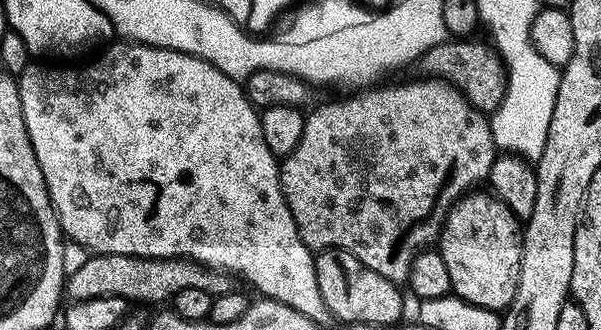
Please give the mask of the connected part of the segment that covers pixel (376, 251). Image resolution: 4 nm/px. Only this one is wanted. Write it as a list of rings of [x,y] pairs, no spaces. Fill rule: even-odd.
[[[441,78],[422,79],[426,80],[410,80],[407,84],[386,84],[383,88],[370,86],[365,90],[355,91],[358,93],[348,97],[347,100],[330,100],[319,108],[311,107],[309,109],[311,112],[305,113],[304,134],[300,134],[300,142],[296,150],[292,150],[292,154],[288,154],[281,161],[278,173],[282,183],[282,193],[292,210],[292,218],[296,222],[300,238],[311,250],[342,248],[346,252],[351,252],[360,262],[364,262],[368,270],[376,270],[376,274],[388,278],[397,285],[409,281],[414,257],[419,252],[429,249],[437,241],[440,235],[440,220],[439,217],[434,217],[434,211],[437,210],[438,204],[442,210],[453,208],[467,192],[481,185],[478,183],[481,180],[483,183],[489,177],[490,167],[496,159],[496,145],[489,119],[477,108],[472,107],[453,84]]]

